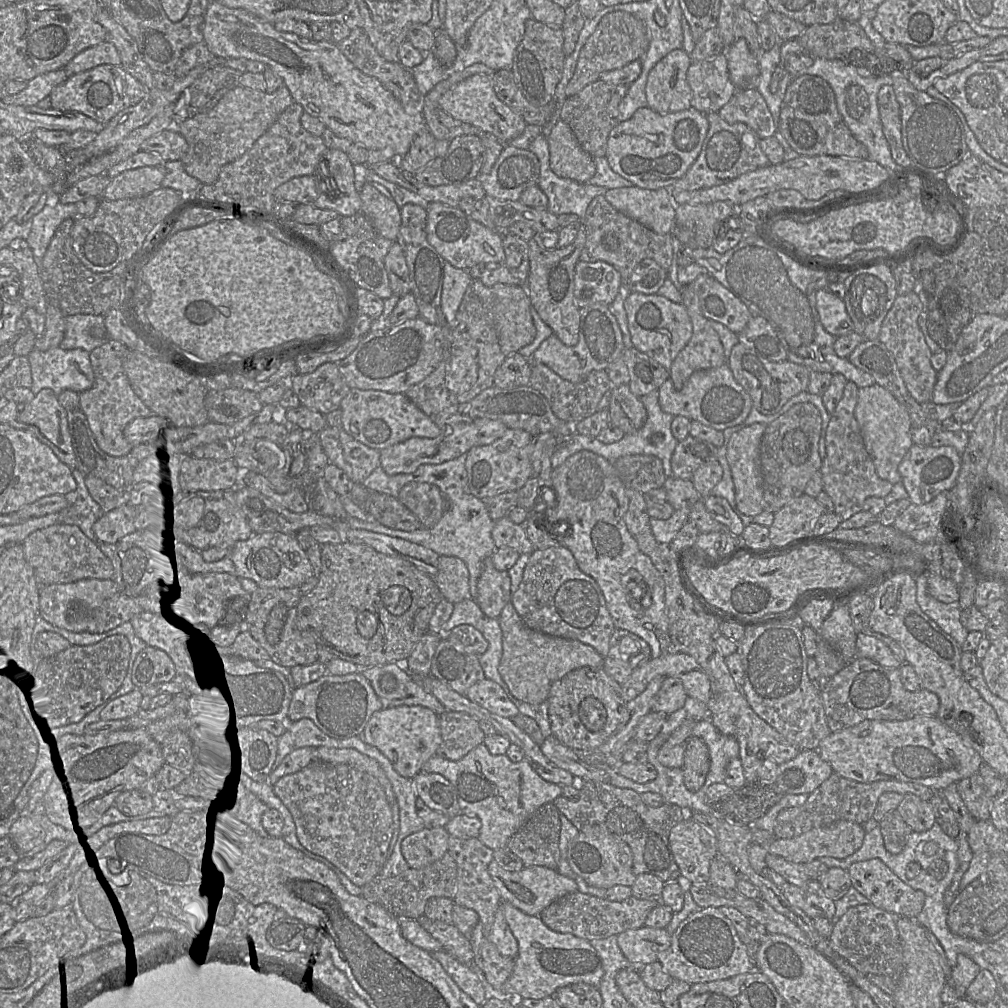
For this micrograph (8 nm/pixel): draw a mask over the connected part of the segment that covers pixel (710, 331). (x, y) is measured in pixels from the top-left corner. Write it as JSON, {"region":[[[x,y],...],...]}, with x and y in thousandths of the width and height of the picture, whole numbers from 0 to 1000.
{"region":[[[697,270],[688,279],[677,285],[677,299],[687,320],[687,333],[681,343],[673,350],[666,364],[664,365],[664,375],[669,384],[675,387],[683,374],[689,368],[715,363],[719,360],[718,344],[710,327],[705,323],[704,317],[700,315],[693,303],[694,285],[704,273]]]}

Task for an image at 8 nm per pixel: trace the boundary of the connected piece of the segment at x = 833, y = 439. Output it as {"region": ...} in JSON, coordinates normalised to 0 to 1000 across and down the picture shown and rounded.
{"region":[[[840,378],[833,398],[830,400],[826,410],[823,411],[818,430],[819,448],[813,465],[816,487],[824,494],[827,509],[834,516],[840,516],[855,507],[856,498],[861,493],[879,493],[886,481],[870,471],[866,456],[858,444],[847,411],[850,393],[851,383],[845,378]]]}

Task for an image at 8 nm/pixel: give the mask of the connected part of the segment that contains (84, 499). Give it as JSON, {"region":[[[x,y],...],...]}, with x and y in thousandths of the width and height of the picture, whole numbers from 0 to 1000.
{"region":[[[72,465],[71,472],[75,479],[75,485],[63,491],[67,502],[56,509],[59,512],[59,520],[76,522],[88,536],[97,538],[91,522],[101,511],[99,503],[89,493],[82,470],[77,465]]]}

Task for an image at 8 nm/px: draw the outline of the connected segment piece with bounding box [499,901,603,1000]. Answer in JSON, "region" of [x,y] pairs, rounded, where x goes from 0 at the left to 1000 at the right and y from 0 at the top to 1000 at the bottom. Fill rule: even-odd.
{"region":[[[498,894],[499,907],[502,915],[514,936],[514,946],[510,960],[495,983],[506,991],[529,990],[537,991],[550,988],[551,983],[561,977],[580,975],[593,978],[598,968],[596,952],[584,934],[564,926],[551,925],[544,921],[534,909],[526,909],[504,895]]]}

